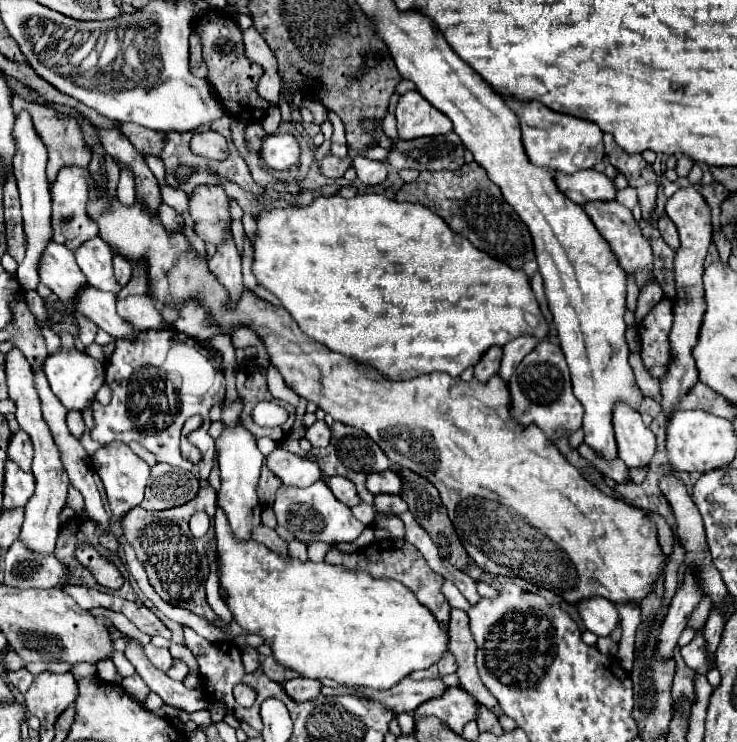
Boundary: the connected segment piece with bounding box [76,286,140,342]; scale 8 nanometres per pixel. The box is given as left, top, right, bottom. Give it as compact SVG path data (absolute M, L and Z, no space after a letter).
M94 286L84 288L76 298L76 308L84 316L88 316L98 328L108 332L116 340L138 340L140 330L130 326L124 318L116 312L116 296L110 292L102 292Z

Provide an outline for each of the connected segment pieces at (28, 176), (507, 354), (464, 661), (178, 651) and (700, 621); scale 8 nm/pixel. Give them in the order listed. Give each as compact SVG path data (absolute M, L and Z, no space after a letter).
M22 112L16 118L14 124L14 140L16 140L16 156L14 156L14 176L18 182L20 190L20 202L22 202L22 220L24 220L24 234L26 234L26 258L18 266L18 282L22 284L24 290L36 290L40 280L38 280L38 256L42 256L42 248L52 240L50 236L50 188L46 180L46 148L42 140L38 138L32 120L28 112Z
M520 336L518 340L512 340L510 344L504 346L504 356L502 356L500 370L498 370L500 378L504 380L504 384L510 382L510 376L514 374L514 370L522 362L522 358L532 352L534 346L536 346L536 340L532 336Z
M452 608L450 622L448 622L448 634L450 634L450 652L454 654L458 662L458 676L460 686L470 692L480 704L490 708L490 712L496 712L494 716L502 716L502 708L498 708L498 702L488 692L488 688L482 684L476 668L476 642L468 628L468 614L464 610Z
M172 642L170 654L172 654L174 658L180 658L180 660L188 666L188 672L190 672L190 674L192 674L192 672L198 674L198 662L196 662L196 656L194 656L186 646L180 646L180 644L174 644L174 642Z
M702 598L702 602L692 612L692 616L688 620L688 626L692 630L702 630L706 620L708 620L708 614L710 614L710 598Z

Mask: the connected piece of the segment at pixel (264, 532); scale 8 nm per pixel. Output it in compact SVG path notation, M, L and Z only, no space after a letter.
M260 524L260 526L254 528L252 538L254 538L256 542L266 544L272 552L278 552L280 556L288 556L288 542L282 540L282 538L280 538L272 528L266 528L264 524Z

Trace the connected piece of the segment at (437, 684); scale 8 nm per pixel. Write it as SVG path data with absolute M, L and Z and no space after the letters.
M404 678L390 690L374 692L374 690L364 688L364 694L366 694L366 698L378 700L378 702L386 704L388 708L392 708L394 714L400 714L400 712L412 714L414 708L418 708L418 704L424 704L426 700L442 696L442 692L446 692L446 688L448 686L440 678L420 680L420 682L416 682L412 678Z

